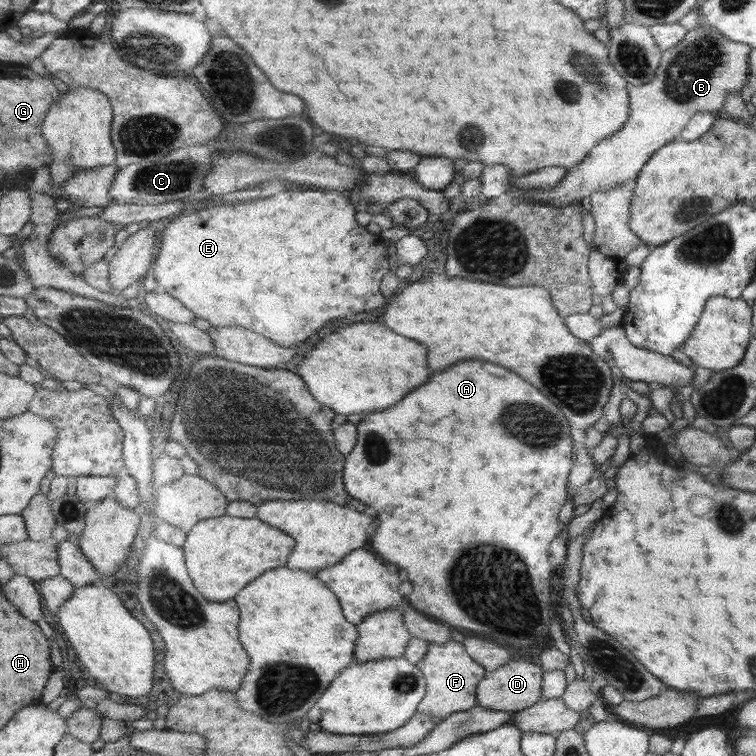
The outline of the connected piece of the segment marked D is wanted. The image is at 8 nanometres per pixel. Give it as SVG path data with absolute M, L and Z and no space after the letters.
M511 660L488 676L478 686L478 706L495 711L519 712L543 700L545 670L527 660Z

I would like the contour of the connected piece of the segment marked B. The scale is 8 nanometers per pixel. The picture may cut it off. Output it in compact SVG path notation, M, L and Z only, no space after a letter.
M702 20L702 26L692 28L685 33L685 36L669 50L660 53L660 61L655 69L653 78L639 86L628 85L627 92L630 101L630 114L623 127L611 137L605 138L601 143L594 146L594 149L587 154L587 158L571 168L567 168L565 177L551 190L531 189L522 192L526 201L545 203L552 207L569 207L571 201L580 201L583 197L589 196L598 191L613 189L623 183L633 188L637 173L643 164L661 146L668 144L678 138L681 130L687 124L690 116L695 112L719 110L722 107L724 98L729 93L739 93L741 87L746 83L748 77L748 52L750 46L741 42L733 42L716 32L714 28L707 26Z

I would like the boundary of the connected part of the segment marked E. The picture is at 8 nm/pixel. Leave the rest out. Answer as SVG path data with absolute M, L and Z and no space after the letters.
M304 188L284 191L271 198L226 202L213 208L197 209L161 224L161 248L152 273L160 288L183 302L189 310L197 314L197 317L205 319L212 326L244 326L285 348L297 347L335 318L352 318L354 314L371 312L377 308L385 308L389 304L390 299L385 299L385 296L381 294L383 278L389 272L389 252L385 246L385 239L380 235L371 234L365 226L358 224L355 220L356 212L355 206L349 200L349 195L337 191L306 190Z

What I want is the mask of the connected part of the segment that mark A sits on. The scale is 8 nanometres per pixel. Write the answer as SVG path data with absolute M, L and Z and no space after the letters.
M475 360L461 362L459 366L451 366L449 370L435 374L431 378L431 382L427 382L427 386L421 386L419 390L411 392L407 398L403 398L403 402L399 402L399 406L391 406L391 410L385 410L385 412L369 414L359 424L359 446L355 446L355 450L346 456L347 470L345 470L344 476L345 482L347 482L347 492L353 498L359 498L361 502L367 502L369 506L377 508L381 526L373 538L373 548L381 556L385 556L389 562L399 564L401 568L405 568L409 572L409 578L411 578L415 590L408 596L408 604L419 613L457 630L462 628L477 634L491 636L503 647L515 646L517 650L531 650L539 644L542 646L552 640L549 638L551 636L549 634L551 626L549 580L551 580L553 566L549 562L549 556L551 556L551 542L557 540L557 536L561 532L561 528L559 528L561 510L569 498L567 486L569 486L572 461L572 428L569 424L570 420L562 408L555 406L543 392L539 392L535 386L531 386L519 374L515 374L503 366L495 366L491 362L475 362Z

